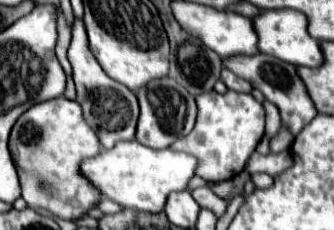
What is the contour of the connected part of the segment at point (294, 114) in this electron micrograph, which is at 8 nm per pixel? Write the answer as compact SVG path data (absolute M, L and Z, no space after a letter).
M259 53L259 55L253 55L251 59L225 59L225 67L229 67L235 75L247 79L255 89L259 89L265 95L267 101L277 105L281 111L281 121L293 135L297 135L301 131L301 127L305 127L317 115L315 103L311 101L307 87L305 87L303 79L299 77L295 65L275 59L271 55Z

